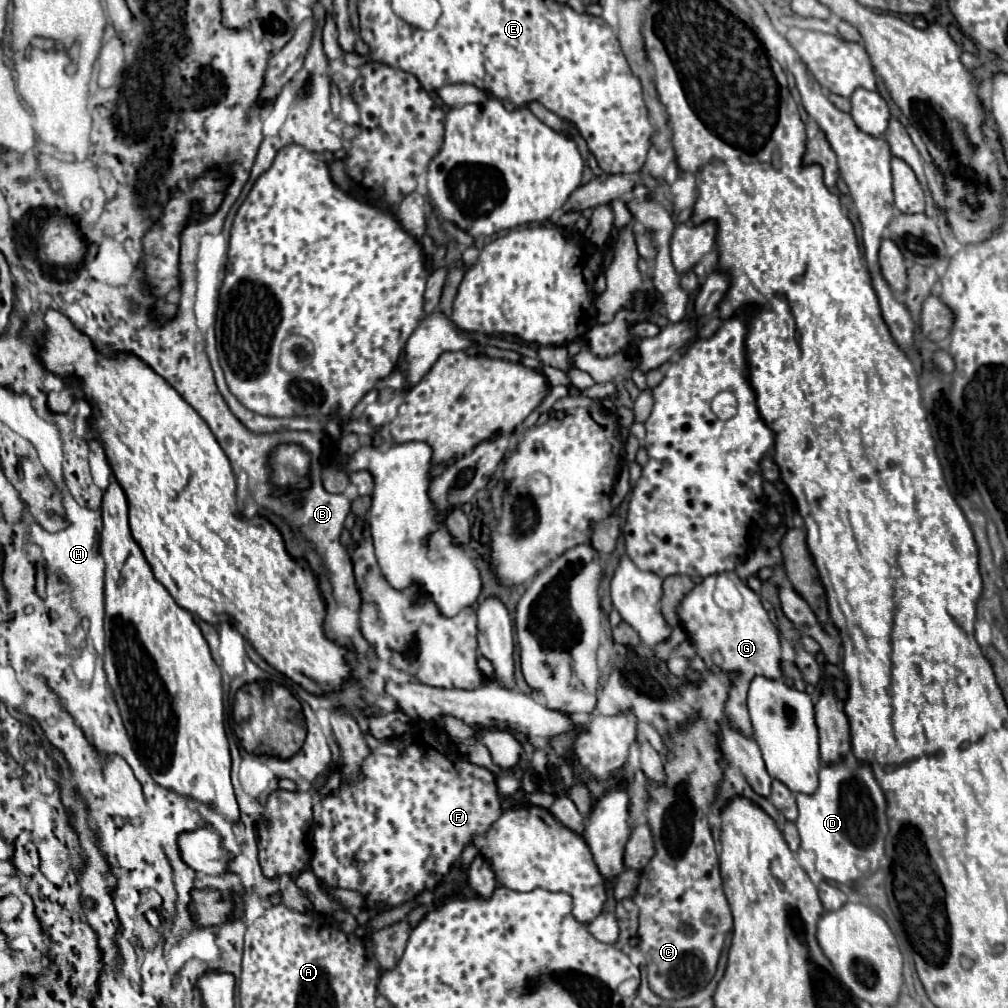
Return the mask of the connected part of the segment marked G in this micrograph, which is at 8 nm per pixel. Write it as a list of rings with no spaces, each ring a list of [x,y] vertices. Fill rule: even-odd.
[[[728,571],[717,576],[715,594],[713,576],[697,584],[677,606],[677,616],[709,670],[725,670],[727,674],[737,674],[737,686],[733,686],[733,694],[729,694],[725,702],[725,718],[733,718],[733,726],[737,726],[741,734],[753,736],[745,706],[745,694],[753,674],[765,674],[765,678],[785,678],[781,670],[781,646],[777,640],[779,632],[769,620],[769,614],[763,608],[759,596],[747,588],[743,580],[737,578],[735,571]],[[715,652],[721,656],[721,662],[715,660]]]

